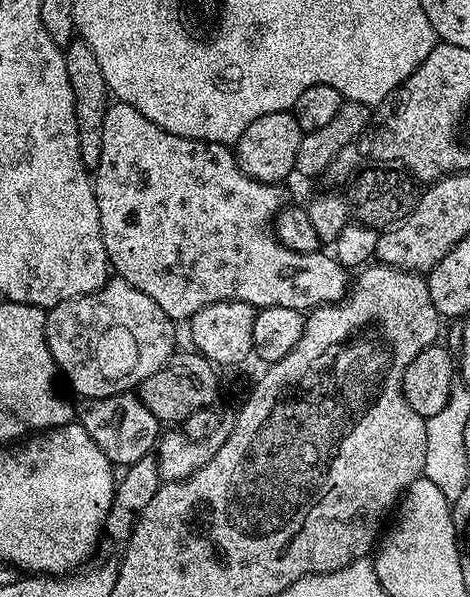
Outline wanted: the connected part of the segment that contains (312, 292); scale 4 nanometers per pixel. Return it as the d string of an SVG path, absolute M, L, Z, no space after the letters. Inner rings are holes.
M113 101L110 102L107 113L103 117L103 153L99 157L99 165L95 169L92 181L99 209L101 240L105 246L105 255L109 258L110 268L120 278L126 279L128 283L135 285L143 293L147 293L147 297L151 297L151 301L155 301L155 305L159 305L159 309L163 309L163 313L167 313L167 317L171 320L188 321L193 318L195 313L199 313L201 307L228 299L238 299L244 303L250 303L254 309L282 307L305 313L314 307L324 307L327 303L339 303L346 298L351 279L350 276L349 279L345 276L348 275L346 268L342 267L332 254L321 255L322 253L317 251L299 253L287 249L277 241L276 234L271 230L270 224L269 227L265 224L265 219L272 220L281 210L283 206L282 188L272 183L260 183L247 177L247 173L243 173L237 167L234 152L226 144L184 139L175 133L167 133L159 125L147 121L147 117L143 117L143 113L139 113L139 109L131 109L131 105Z

